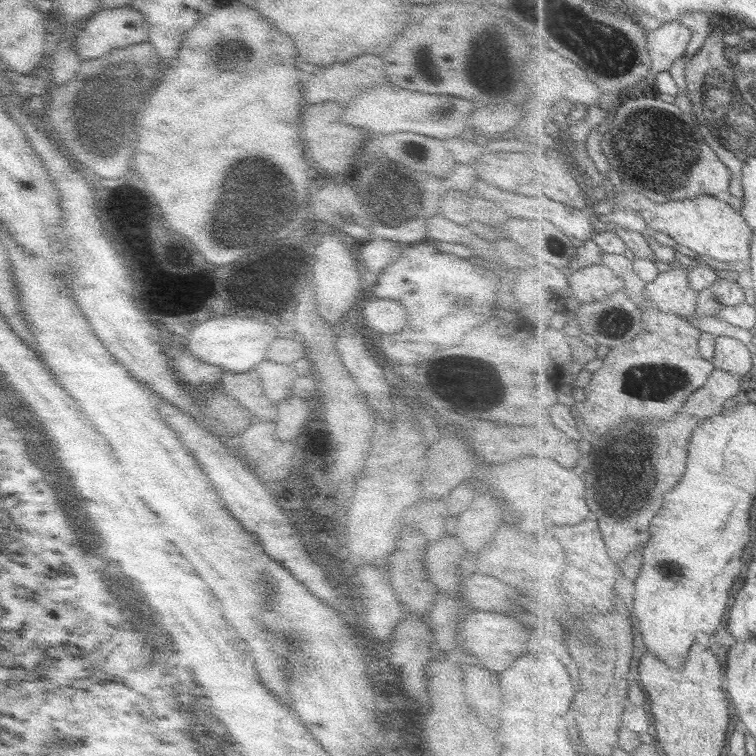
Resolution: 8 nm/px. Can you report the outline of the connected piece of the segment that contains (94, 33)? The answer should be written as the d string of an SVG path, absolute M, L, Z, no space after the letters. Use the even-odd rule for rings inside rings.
M131 4L122 8L109 8L98 10L87 23L80 28L74 39L74 49L80 62L100 59L118 48L126 48L149 40L149 22L146 15L134 8Z

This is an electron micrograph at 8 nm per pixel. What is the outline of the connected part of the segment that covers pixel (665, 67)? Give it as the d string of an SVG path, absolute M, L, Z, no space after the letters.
M682 21L664 23L658 29L646 31L654 72L670 71L672 64L690 47L692 29Z

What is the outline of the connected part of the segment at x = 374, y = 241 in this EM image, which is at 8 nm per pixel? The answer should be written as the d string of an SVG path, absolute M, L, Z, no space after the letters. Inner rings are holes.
M372 238L363 244L362 258L364 260L361 266L363 271L368 271L380 276L382 270L392 264L396 258L400 258L410 246L406 243L396 242L390 239Z

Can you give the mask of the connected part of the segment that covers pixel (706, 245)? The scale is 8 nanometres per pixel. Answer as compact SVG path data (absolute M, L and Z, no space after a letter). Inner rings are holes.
M626 186L623 191L611 191L615 207L639 212L646 220L651 233L654 230L669 234L682 246L695 251L699 256L711 256L725 263L750 261L753 255L754 229L741 211L729 204L727 197L702 196L696 199L656 203L640 192Z

